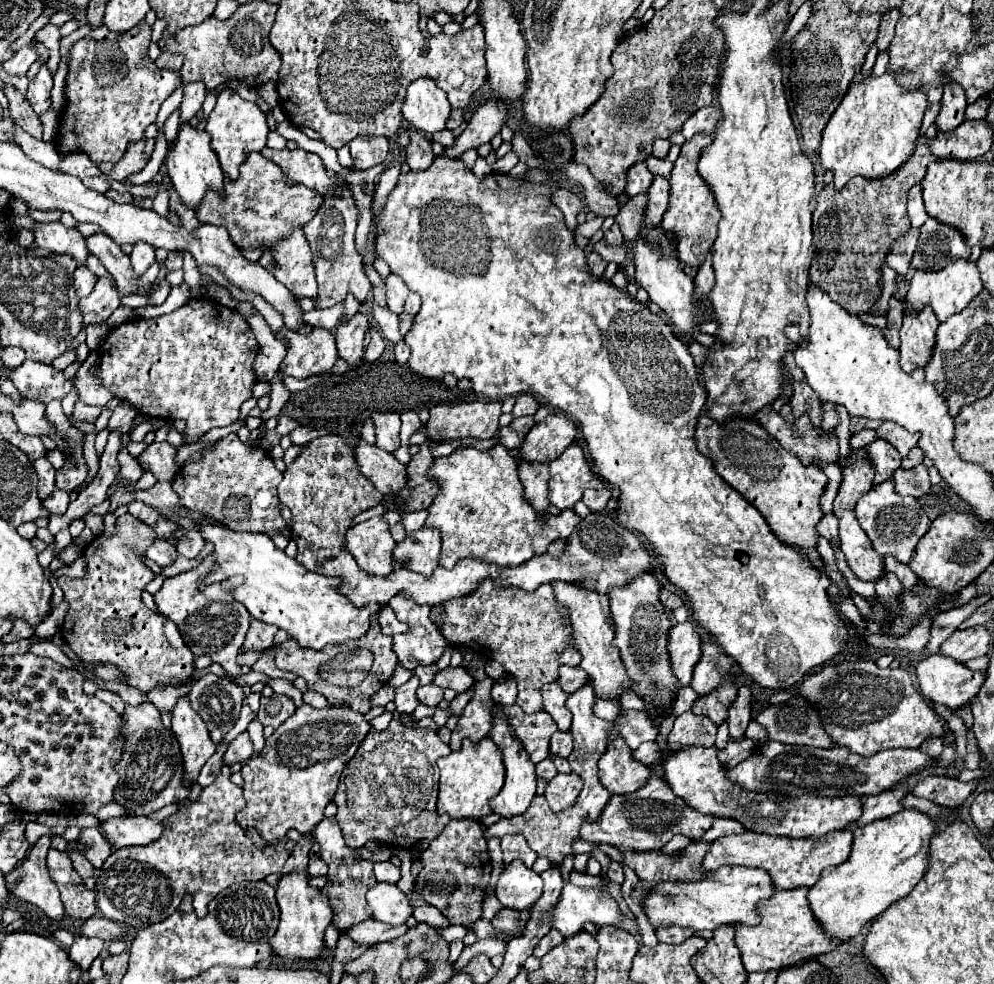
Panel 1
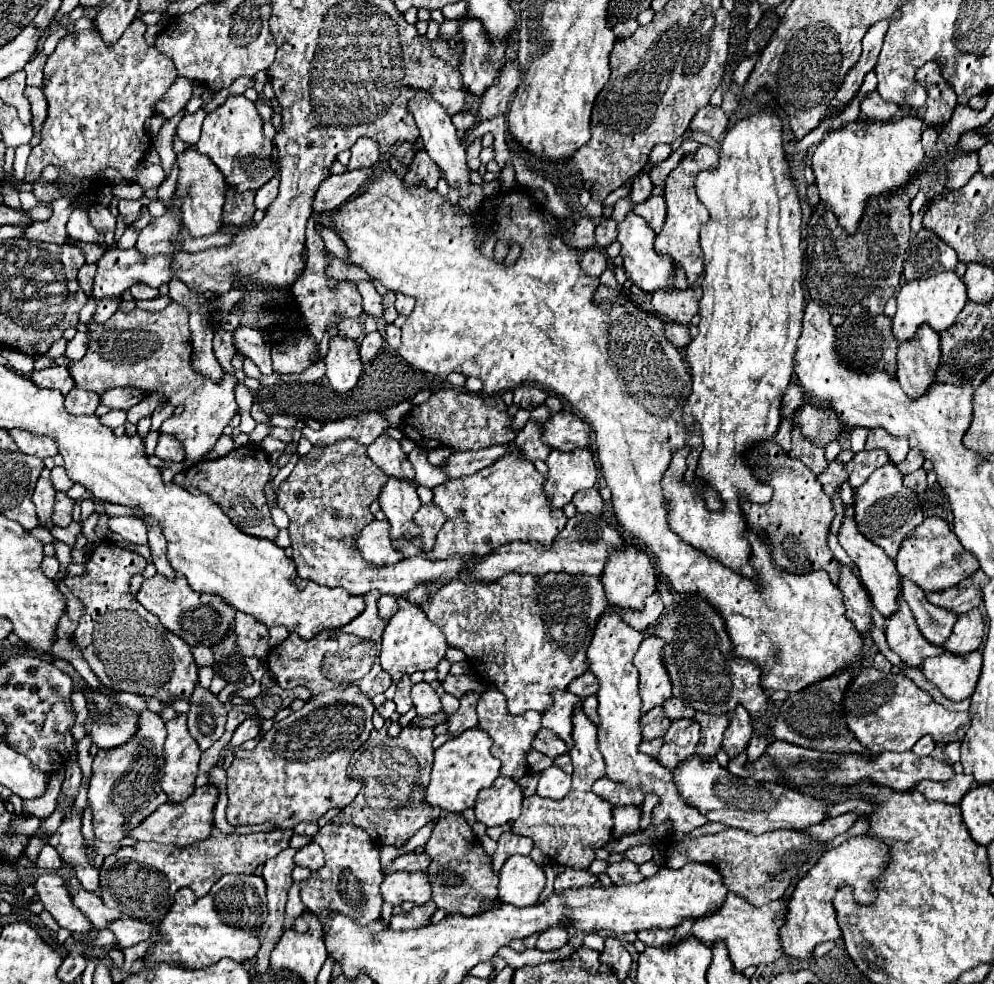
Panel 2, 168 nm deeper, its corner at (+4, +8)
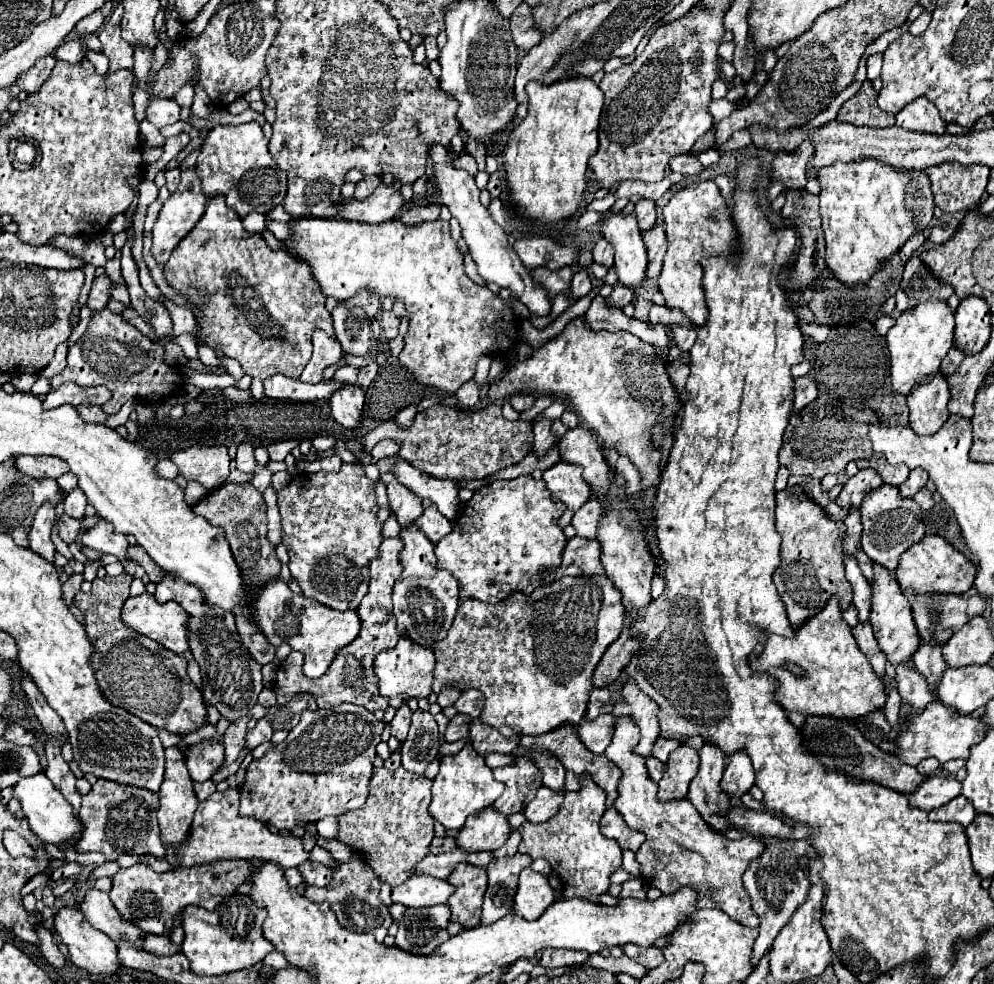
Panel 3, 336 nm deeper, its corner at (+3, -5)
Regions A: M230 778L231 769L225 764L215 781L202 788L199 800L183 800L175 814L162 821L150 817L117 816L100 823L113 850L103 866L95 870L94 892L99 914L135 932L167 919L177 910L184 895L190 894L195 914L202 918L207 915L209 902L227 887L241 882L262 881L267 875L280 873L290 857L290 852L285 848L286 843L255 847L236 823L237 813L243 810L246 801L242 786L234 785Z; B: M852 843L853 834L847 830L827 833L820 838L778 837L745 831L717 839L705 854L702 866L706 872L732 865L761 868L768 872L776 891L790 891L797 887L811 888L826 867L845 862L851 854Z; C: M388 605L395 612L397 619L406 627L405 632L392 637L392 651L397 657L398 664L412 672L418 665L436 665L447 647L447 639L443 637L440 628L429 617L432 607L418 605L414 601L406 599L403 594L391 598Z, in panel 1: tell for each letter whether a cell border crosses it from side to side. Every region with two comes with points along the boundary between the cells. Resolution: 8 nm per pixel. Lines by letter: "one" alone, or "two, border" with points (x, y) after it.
A: two, border (162, 821), (164, 829), (161, 836), (155, 841), (144, 845), (129, 845), (113, 849)
B: one
C: one

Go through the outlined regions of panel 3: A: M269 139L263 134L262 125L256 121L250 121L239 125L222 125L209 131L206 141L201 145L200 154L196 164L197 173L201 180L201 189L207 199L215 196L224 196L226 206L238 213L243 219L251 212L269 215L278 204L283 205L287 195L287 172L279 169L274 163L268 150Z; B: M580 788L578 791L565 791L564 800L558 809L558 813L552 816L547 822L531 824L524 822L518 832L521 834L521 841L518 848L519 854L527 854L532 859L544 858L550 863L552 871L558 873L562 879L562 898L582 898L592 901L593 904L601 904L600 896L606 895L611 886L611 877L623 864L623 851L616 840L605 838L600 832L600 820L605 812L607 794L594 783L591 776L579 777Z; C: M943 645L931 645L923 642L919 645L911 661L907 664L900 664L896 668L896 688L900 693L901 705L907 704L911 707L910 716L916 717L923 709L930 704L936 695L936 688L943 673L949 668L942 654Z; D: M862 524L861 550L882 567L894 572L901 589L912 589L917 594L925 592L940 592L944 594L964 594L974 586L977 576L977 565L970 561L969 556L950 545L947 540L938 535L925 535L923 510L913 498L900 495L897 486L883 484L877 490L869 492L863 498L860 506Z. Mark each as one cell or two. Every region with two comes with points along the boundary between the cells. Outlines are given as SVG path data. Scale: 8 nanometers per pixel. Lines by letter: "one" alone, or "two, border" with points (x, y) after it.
A: one
B: one
C: two, border (912, 660), (913, 667), (925, 679), (927, 688), (933, 696)
D: two, border (925, 535), (900, 555), (894, 571)

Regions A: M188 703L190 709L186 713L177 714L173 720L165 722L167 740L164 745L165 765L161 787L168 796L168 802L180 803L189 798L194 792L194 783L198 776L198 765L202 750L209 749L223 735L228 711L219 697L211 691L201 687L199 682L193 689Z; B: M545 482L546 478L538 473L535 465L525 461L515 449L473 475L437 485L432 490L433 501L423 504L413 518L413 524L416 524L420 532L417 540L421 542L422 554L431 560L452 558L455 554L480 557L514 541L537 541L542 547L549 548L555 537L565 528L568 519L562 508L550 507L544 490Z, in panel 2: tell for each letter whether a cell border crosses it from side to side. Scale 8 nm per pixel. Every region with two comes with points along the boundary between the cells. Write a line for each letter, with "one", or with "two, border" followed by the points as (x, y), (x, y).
A: two, border (187, 714), (186, 726), (189, 734), (202, 749)
B: two, border (431, 502), (442, 512), (445, 519), (435, 537), (432, 548), (424, 554)

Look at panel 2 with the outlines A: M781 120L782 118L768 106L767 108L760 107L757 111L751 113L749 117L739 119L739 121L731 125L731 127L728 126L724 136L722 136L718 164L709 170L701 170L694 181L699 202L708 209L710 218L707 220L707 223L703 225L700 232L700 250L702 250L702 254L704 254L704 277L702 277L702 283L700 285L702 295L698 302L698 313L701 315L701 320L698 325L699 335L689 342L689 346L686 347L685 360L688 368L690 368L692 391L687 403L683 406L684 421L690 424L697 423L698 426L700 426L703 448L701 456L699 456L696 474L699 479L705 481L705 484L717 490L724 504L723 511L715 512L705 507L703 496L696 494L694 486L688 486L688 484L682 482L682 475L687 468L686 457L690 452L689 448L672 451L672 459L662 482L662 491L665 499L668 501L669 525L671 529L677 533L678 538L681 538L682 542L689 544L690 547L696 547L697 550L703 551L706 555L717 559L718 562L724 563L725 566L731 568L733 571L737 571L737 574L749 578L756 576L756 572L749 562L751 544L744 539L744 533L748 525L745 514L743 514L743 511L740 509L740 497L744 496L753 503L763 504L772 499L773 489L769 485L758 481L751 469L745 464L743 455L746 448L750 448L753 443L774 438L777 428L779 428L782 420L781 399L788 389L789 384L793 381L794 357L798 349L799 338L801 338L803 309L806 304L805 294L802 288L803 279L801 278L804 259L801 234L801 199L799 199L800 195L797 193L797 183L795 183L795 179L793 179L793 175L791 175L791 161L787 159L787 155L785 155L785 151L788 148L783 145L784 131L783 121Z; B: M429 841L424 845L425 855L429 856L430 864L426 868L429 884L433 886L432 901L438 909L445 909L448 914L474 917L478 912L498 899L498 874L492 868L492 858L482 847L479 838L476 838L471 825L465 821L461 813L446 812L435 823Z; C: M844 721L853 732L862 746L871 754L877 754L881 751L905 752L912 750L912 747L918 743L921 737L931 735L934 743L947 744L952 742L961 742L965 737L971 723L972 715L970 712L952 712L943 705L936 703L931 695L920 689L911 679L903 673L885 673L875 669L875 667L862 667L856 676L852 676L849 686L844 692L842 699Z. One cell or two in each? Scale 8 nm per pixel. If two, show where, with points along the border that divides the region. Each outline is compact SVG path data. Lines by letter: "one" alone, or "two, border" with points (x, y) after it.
A: one
B: one
C: one

